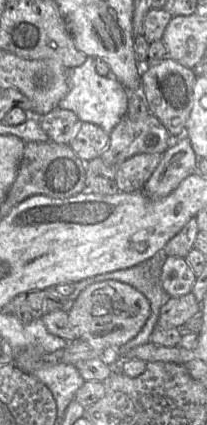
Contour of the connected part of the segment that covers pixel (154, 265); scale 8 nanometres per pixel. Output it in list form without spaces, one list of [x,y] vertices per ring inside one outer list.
[[[160,251],[151,259],[133,267],[96,275],[77,282],[75,291],[70,296],[64,297],[63,310],[69,312],[79,294],[90,284],[109,279],[126,283],[146,296],[150,302],[151,313],[141,331],[119,350],[128,351],[135,346],[150,343],[150,336],[157,326],[161,307],[173,298],[164,291],[160,281],[162,266],[167,256],[164,251]]]

